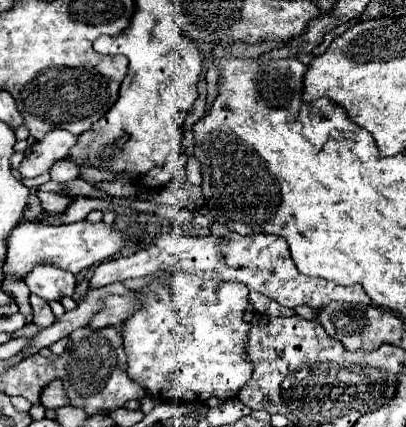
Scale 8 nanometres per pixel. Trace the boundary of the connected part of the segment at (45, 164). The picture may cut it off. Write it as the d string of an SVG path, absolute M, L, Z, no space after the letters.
M50 130L42 140L36 142L32 152L22 160L20 174L24 178L36 178L46 174L56 160L68 156L70 148L76 144L76 136L66 130Z

